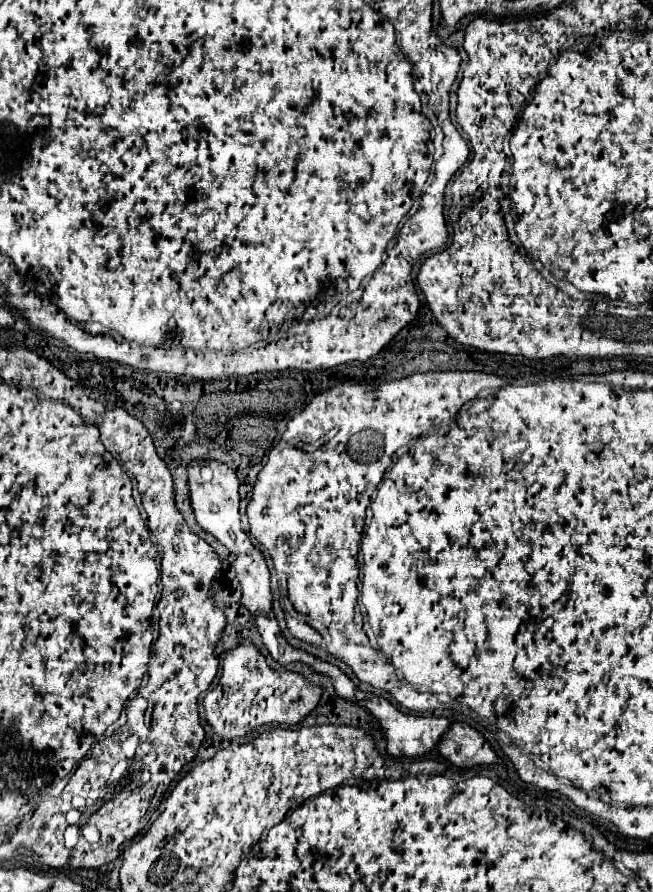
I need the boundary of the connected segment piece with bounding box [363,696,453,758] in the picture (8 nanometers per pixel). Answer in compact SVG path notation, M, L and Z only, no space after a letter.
M371 696L369 700L363 700L363 704L379 720L379 724L385 730L385 736L387 736L387 750L389 750L391 756L397 756L397 758L423 758L427 754L433 754L435 752L435 744L439 744L443 732L447 732L447 728L451 728L451 724L453 724L453 720L449 720L449 718L405 714L405 712L397 710L385 698Z

